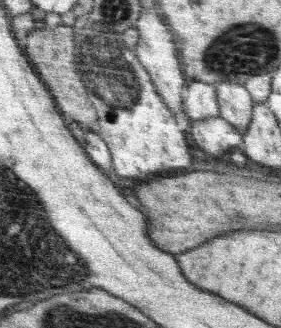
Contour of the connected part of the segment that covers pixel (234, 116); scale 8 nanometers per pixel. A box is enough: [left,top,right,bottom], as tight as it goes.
[215,81,256,136]

